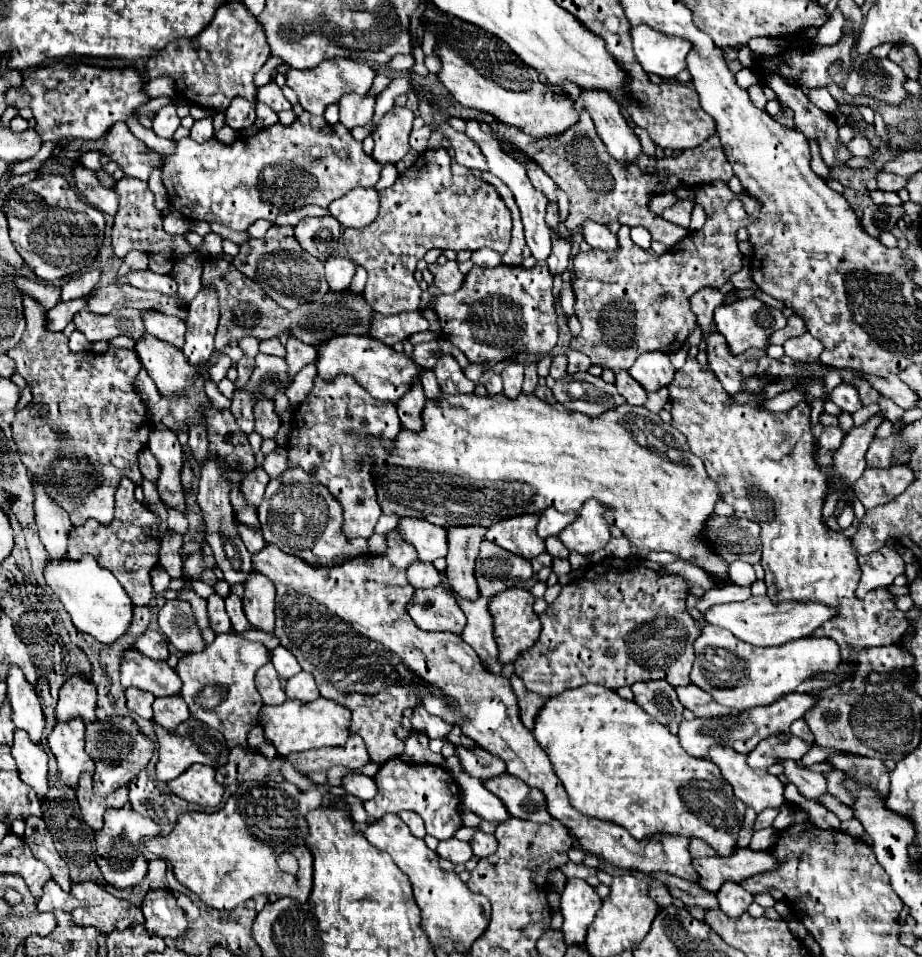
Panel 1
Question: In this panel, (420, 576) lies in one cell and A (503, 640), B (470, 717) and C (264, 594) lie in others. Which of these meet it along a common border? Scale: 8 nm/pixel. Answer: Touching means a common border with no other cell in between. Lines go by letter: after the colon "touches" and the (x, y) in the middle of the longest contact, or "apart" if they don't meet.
A: apart
B: touches (407, 577)
C: apart

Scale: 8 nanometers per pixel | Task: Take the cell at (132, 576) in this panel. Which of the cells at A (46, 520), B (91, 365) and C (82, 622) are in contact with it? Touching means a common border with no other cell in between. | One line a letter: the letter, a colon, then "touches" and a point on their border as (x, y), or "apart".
A: touches (67, 541)
B: touches (113, 505)
C: touches (105, 568)

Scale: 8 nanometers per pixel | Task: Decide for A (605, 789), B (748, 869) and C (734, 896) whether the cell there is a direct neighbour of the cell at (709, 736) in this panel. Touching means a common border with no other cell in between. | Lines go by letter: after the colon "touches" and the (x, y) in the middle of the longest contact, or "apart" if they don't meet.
A: touches (687, 751)
B: apart
C: apart

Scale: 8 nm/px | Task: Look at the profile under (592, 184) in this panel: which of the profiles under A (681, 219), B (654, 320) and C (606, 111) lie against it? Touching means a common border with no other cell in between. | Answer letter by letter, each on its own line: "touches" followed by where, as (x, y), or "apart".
A: touches (674, 223)
B: touches (711, 181)
C: touches (593, 124)

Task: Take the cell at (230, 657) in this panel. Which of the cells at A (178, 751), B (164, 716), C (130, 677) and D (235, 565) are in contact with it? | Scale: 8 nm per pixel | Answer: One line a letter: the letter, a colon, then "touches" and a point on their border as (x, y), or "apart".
A: touches (213, 728)
B: touches (185, 703)
C: touches (179, 678)
D: apart

